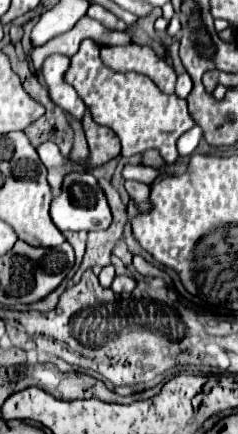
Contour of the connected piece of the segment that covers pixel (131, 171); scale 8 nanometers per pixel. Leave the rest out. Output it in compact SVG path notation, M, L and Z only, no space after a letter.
M127 165L125 169L123 169L123 177L125 179L137 179L137 181L143 181L143 183L147 183L147 185L151 185L153 183L153 179L157 177L157 175L161 175L163 171L157 171L157 169L153 169L153 167L145 167L145 165Z

